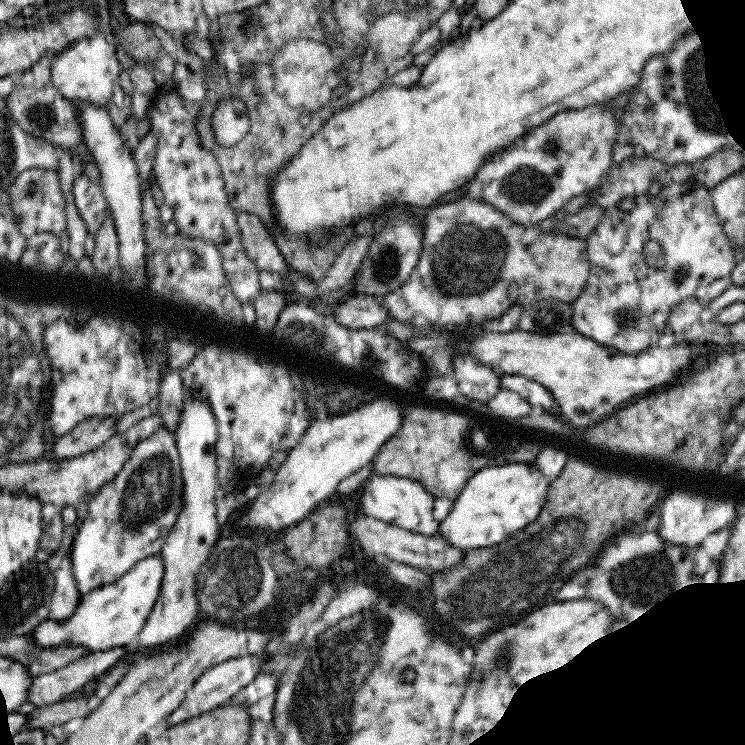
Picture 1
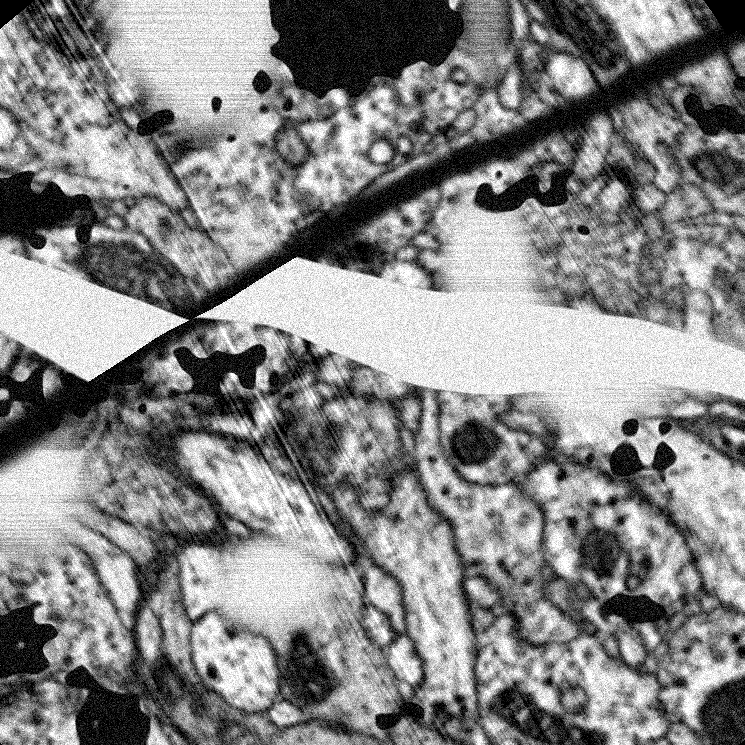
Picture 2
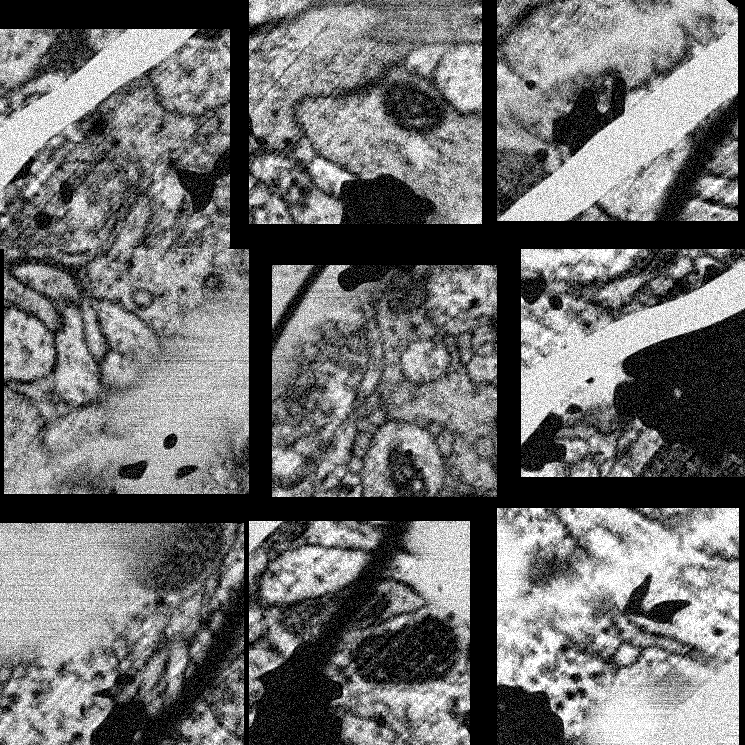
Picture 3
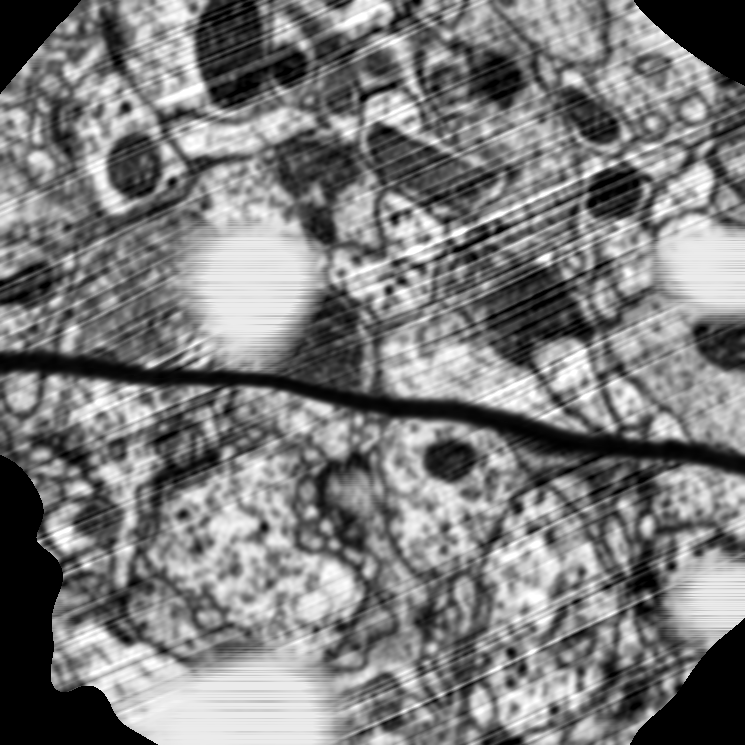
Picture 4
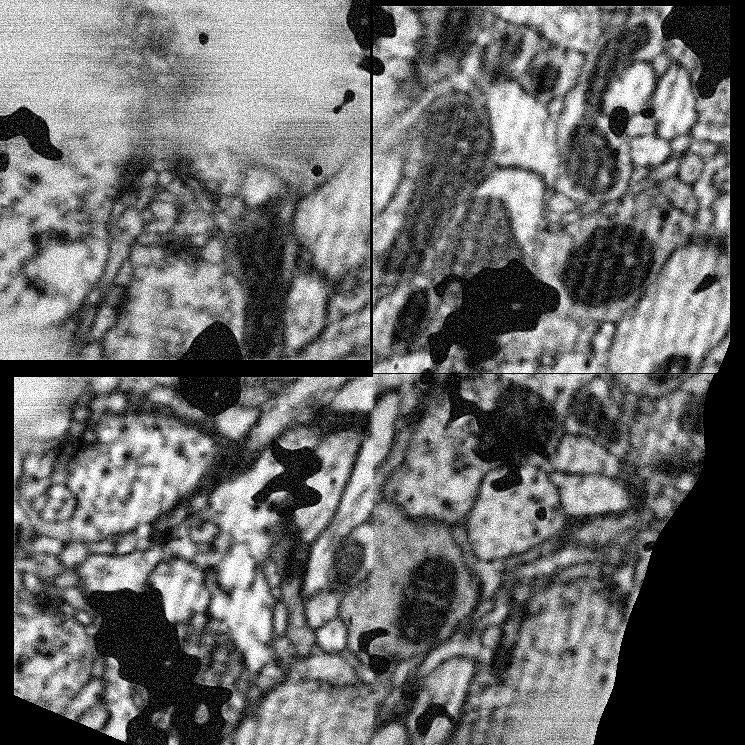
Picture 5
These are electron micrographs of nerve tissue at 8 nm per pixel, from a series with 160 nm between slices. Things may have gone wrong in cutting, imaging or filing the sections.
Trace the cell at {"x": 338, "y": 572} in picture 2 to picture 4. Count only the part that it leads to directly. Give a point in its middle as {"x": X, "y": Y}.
{"x": 709, "y": 366}

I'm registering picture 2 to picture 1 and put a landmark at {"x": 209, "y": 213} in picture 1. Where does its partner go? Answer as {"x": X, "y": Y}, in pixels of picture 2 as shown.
{"x": 470, "y": 183}

